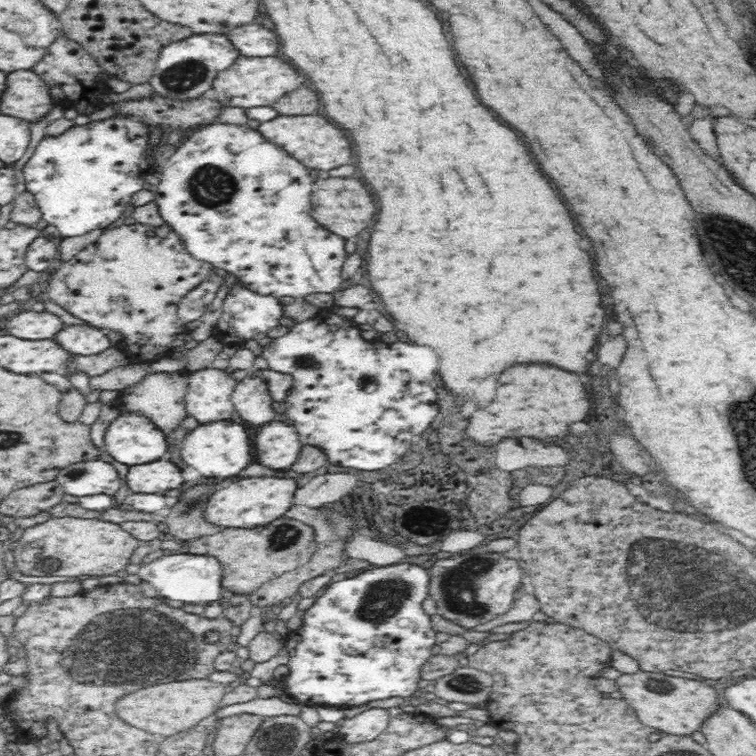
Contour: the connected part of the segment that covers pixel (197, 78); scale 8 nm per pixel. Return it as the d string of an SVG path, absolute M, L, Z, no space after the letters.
M196 34L182 42L173 42L164 47L155 61L155 73L150 78L153 92L159 97L186 101L198 99L213 87L217 74L238 60L238 50L222 34Z

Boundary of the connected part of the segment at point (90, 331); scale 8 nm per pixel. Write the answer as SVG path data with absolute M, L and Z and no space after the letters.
M65 325L54 338L69 353L90 356L110 348L105 330L88 325Z

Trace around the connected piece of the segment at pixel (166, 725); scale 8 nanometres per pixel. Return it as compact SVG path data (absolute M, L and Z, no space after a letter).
M208 678L167 680L158 684L126 694L114 705L117 716L124 722L134 728L148 730L158 738L177 735L191 727L196 727L202 719L219 709L218 705L227 690L222 683Z

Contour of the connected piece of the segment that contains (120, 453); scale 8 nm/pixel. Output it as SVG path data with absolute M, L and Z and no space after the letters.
M122 411L108 426L102 449L120 464L148 464L166 454L166 438L150 418L136 411Z

